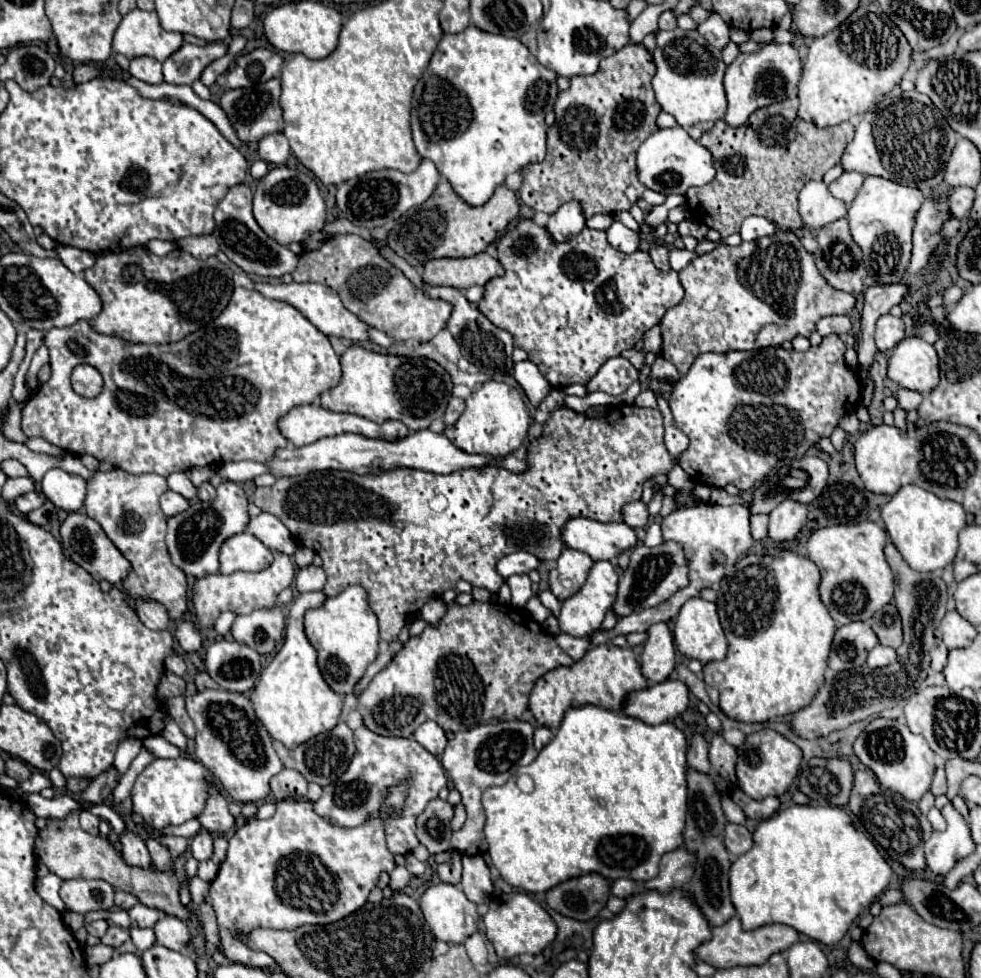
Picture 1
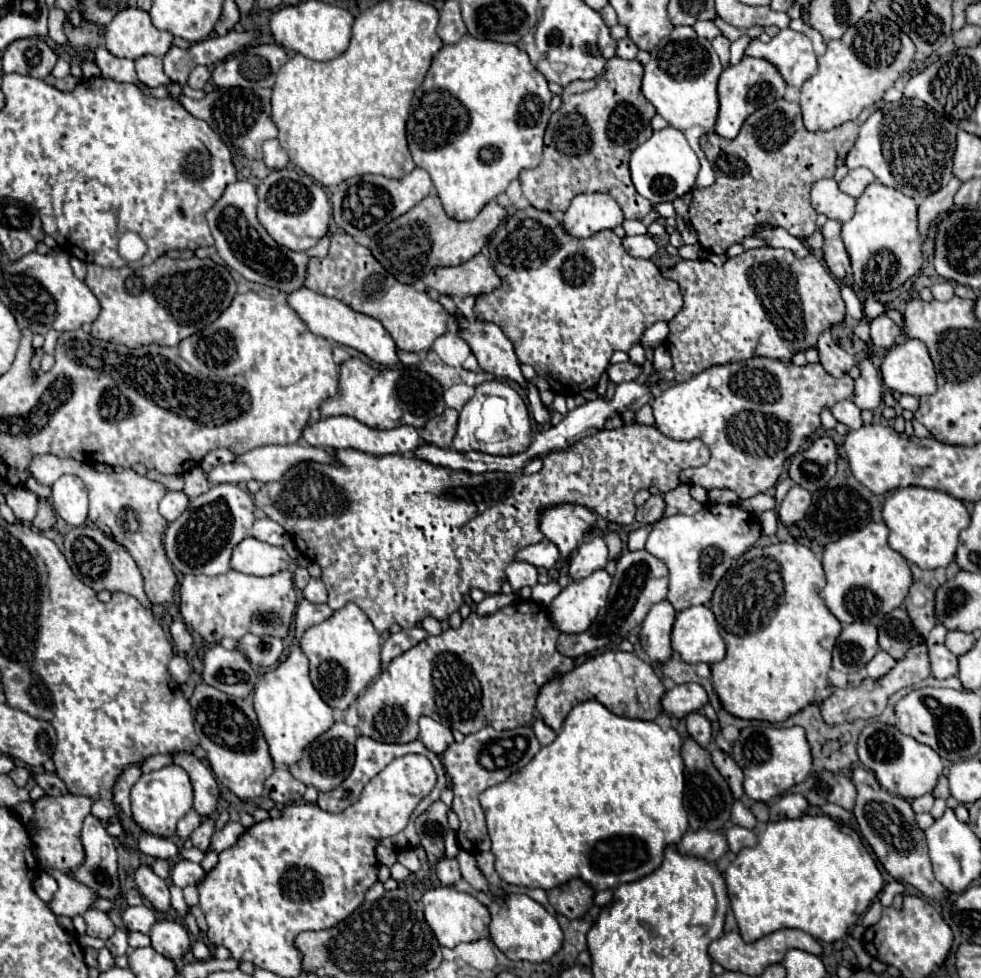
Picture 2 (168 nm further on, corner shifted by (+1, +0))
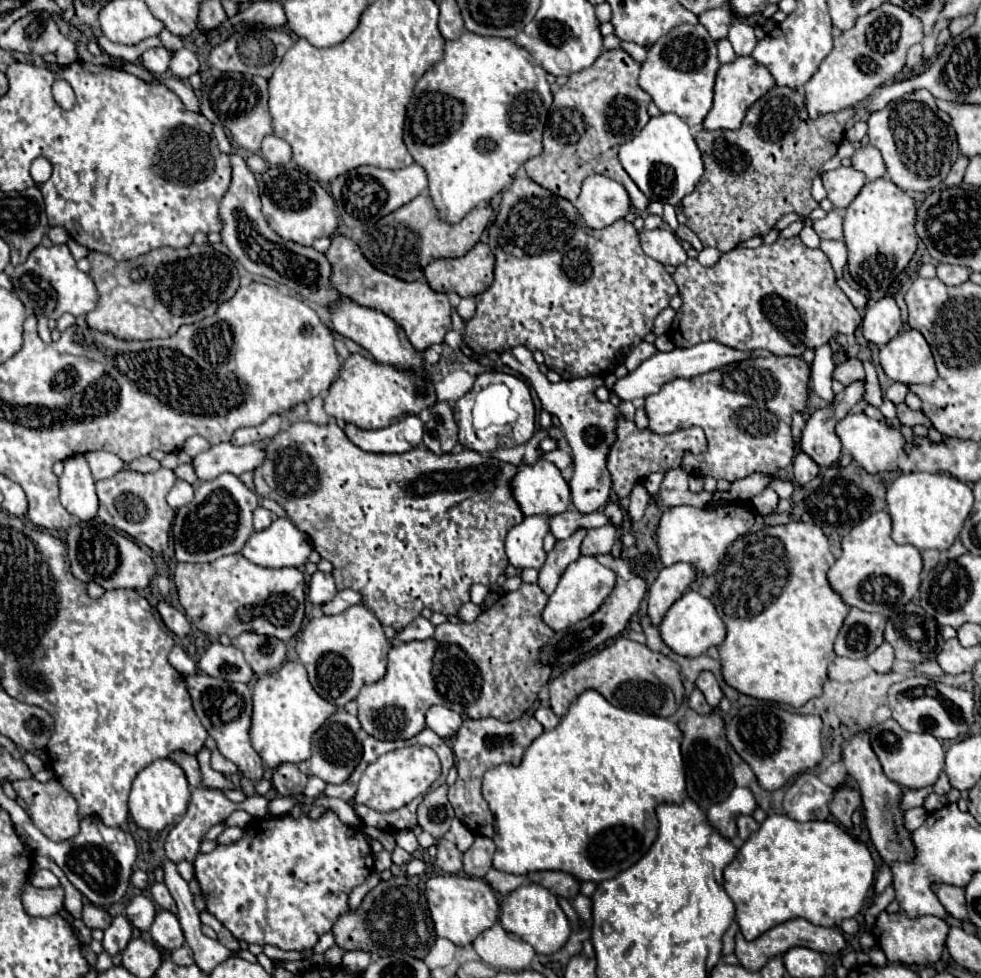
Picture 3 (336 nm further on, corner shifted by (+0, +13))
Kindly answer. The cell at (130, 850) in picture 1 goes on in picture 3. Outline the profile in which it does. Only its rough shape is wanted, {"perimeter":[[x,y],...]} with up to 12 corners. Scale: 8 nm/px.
{"perimeter":[[153,883],[153,901],[177,915],[169,889],[163,883]]}

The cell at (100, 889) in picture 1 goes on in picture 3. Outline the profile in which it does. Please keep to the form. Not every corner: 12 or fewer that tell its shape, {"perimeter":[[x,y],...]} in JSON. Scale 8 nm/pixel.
{"perimeter":[[27,881],[21,901],[31,917],[63,909],[63,889],[37,889]]}

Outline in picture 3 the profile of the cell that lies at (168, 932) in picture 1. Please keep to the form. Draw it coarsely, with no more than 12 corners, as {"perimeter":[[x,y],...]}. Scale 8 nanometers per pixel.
{"perimeter":[[159,911],[151,937],[165,951],[185,943],[177,917]]}

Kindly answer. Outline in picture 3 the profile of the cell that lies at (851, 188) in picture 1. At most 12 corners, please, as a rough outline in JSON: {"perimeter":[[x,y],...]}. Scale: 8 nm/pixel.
{"perimeter":[[871,143],[859,147],[851,159],[869,181],[887,171],[881,151]]}

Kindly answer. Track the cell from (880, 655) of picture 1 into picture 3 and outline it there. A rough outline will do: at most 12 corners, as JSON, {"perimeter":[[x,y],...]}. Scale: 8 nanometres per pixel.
{"perimeter":[[887,641],[867,657],[877,673],[889,673],[895,661]]}

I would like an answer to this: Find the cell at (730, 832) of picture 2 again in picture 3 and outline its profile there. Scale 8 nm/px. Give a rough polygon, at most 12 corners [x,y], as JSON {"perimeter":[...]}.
{"perimeter":[[751,815],[737,819],[739,837],[745,841],[759,829]]}

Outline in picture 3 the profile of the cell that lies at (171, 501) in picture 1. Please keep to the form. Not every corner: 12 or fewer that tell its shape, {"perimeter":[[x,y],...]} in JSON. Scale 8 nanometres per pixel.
{"perimeter":[[175,481],[167,495],[173,509],[181,509],[193,499],[187,481]]}

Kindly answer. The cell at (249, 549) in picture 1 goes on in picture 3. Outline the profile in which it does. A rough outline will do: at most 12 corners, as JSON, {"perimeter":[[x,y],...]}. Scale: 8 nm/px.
{"perimeter":[[289,519],[253,533],[241,553],[261,567],[301,567],[311,537]]}

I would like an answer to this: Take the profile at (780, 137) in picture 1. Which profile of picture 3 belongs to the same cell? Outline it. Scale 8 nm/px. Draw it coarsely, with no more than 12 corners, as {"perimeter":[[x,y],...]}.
{"perimeter":[[773,87],[737,131],[695,135],[683,199],[705,247],[731,251],[819,203],[813,177],[855,109],[809,119]]}

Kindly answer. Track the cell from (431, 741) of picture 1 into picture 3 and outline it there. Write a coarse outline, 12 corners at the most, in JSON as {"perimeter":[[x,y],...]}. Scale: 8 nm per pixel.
{"perimeter":[[447,707],[427,711],[427,727],[451,737],[463,717]]}

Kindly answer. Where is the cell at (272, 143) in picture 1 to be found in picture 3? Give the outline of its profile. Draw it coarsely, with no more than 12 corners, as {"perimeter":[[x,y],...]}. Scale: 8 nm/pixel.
{"perimeter":[[267,135],[261,157],[271,165],[291,163],[291,147],[275,135]]}

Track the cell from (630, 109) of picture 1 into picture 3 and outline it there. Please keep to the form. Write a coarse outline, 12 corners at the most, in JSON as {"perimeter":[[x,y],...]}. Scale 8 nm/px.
{"perimeter":[[623,49],[553,93],[543,153],[523,165],[575,203],[603,173],[647,197],[617,159],[651,97]]}

